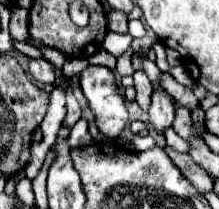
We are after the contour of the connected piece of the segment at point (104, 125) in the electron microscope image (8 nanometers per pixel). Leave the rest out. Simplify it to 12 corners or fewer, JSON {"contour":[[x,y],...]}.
{"contour":[[106,66],[80,72],[96,126],[118,138],[130,124],[126,98]]}

